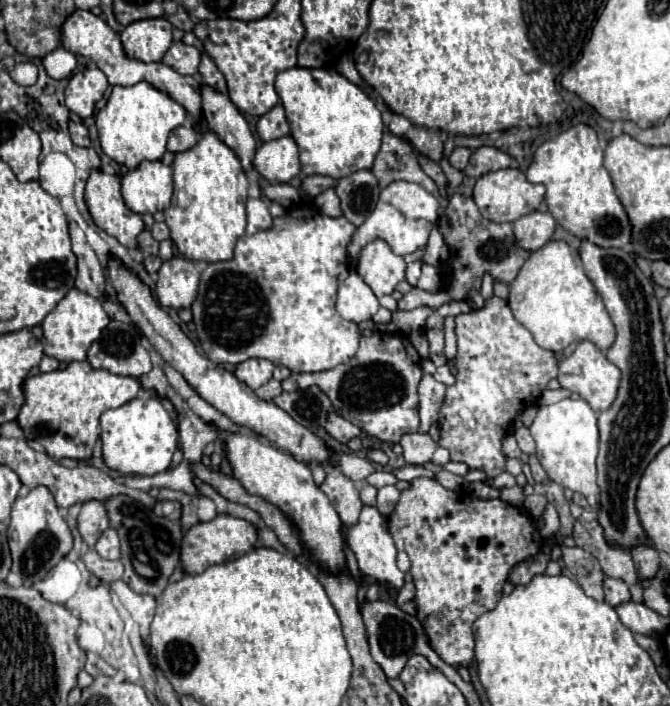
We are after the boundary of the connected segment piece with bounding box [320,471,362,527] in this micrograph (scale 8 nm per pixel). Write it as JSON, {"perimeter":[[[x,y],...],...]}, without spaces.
{"perimeter":[[[330,471],[324,479],[324,483],[320,485],[320,489],[326,493],[330,503],[334,505],[334,509],[340,515],[342,523],[346,527],[352,527],[358,521],[360,509],[362,509],[360,493],[358,493],[356,485],[352,483],[352,479],[348,479],[342,473]]]}

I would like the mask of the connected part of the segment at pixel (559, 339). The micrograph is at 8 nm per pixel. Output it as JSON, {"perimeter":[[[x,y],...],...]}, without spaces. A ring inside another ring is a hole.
{"perimeter":[[[548,241],[542,249],[530,253],[518,277],[510,285],[508,305],[516,321],[532,333],[534,341],[542,349],[554,353],[564,351],[568,345],[584,339],[606,351],[616,339],[616,329],[602,303],[602,297],[586,277],[578,251],[566,241]]]}

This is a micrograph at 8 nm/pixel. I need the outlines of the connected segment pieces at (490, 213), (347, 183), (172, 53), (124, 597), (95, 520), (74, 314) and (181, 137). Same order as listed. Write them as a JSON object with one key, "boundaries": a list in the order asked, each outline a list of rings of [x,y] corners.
{"boundaries":[[[[500,169],[494,173],[486,173],[482,175],[476,185],[474,185],[474,201],[482,213],[482,217],[496,221],[496,223],[504,223],[504,221],[516,221],[532,211],[538,209],[538,205],[542,203],[546,193],[544,185],[534,185],[526,179],[526,175],[520,169]]],[[[356,171],[342,177],[336,185],[336,195],[342,201],[342,211],[346,219],[354,225],[362,225],[378,203],[380,187],[370,171]]],[[[180,41],[168,49],[168,53],[164,55],[162,61],[168,67],[172,67],[174,71],[178,71],[180,75],[194,75],[198,71],[198,65],[200,65],[200,51],[196,47],[184,45]]],[[[124,581],[112,583],[112,591],[118,595],[118,599],[122,601],[122,605],[130,611],[130,615],[132,615],[134,619],[146,619],[146,621],[140,625],[140,633],[142,633],[142,643],[144,643],[144,647],[148,647],[148,635],[150,635],[148,627],[150,627],[150,621],[152,621],[154,609],[156,609],[154,597],[134,593]]],[[[86,501],[82,503],[82,511],[78,515],[78,531],[88,545],[96,545],[100,533],[110,527],[108,509],[104,509],[104,501]]],[[[72,289],[42,321],[42,329],[44,329],[44,337],[42,337],[42,345],[44,345],[44,355],[48,357],[56,357],[58,361],[64,363],[72,363],[72,361],[84,361],[86,353],[92,345],[92,341],[96,341],[102,333],[102,329],[110,323],[108,313],[104,311],[102,303],[78,289]]],[[[180,125],[176,127],[170,137],[168,137],[168,151],[172,153],[180,153],[180,151],[186,151],[190,149],[192,145],[196,143],[196,131],[192,125]]]]}

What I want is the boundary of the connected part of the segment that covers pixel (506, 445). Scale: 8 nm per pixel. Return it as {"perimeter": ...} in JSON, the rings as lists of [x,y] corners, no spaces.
{"perimeter":[[[508,433],[508,435],[504,437],[504,441],[502,441],[502,451],[504,451],[506,457],[520,457],[520,455],[522,455],[522,453],[520,453],[520,447],[516,445],[516,439],[512,437],[512,433]]]}

